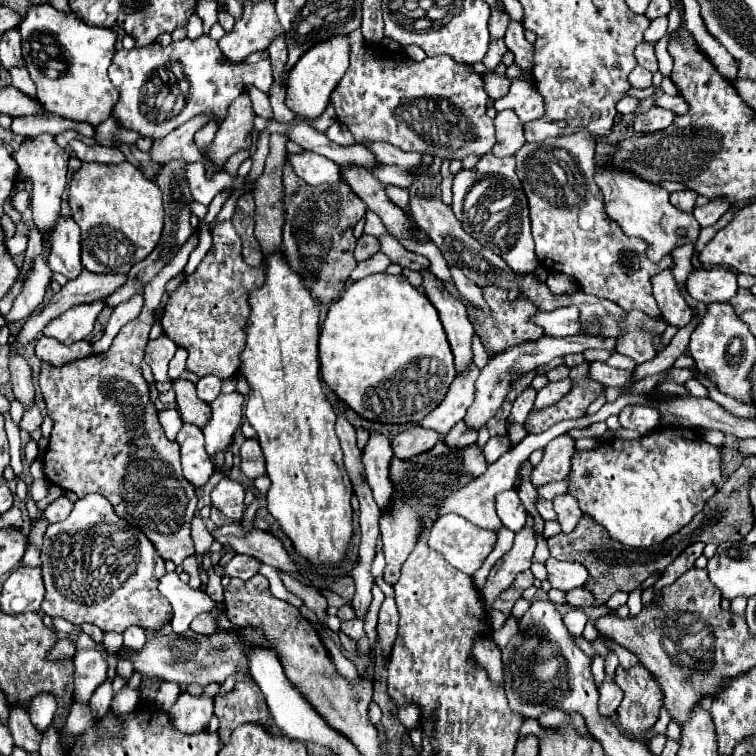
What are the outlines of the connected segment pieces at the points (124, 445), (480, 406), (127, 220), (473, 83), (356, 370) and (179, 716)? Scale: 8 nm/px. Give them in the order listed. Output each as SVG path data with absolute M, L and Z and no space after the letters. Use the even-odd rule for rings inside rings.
M194 236L182 246L182 250L162 268L162 272L144 288L144 308L138 318L122 326L122 330L116 334L112 346L104 354L94 354L82 360L66 362L66 366L50 366L48 362L42 362L38 384L42 390L42 396L46 400L48 416L54 420L52 436L46 448L46 466L44 474L46 480L52 484L72 490L78 494L78 498L86 494L102 494L108 498L114 506L114 512L128 520L132 526L140 528L148 540L154 544L158 554L164 560L172 560L176 566L182 564L186 556L194 554L194 544L190 538L190 522L196 512L196 490L186 482L180 466L180 450L178 442L172 442L164 436L164 430L158 422L158 410L150 402L150 390L148 382L142 378L140 362L144 360L144 350L148 344L150 328L154 326L154 310L160 304L160 298L164 294L164 286L170 278L180 274L188 262L190 252L198 246L194 242Z
M542 336L538 338L538 342L522 342L516 346L508 346L502 354L496 354L494 358L488 360L488 364L482 368L480 378L476 380L476 400L470 406L464 422L472 428L480 428L482 424L486 424L502 406L502 402L506 400L508 392L512 390L512 384L522 376L528 374L532 370L538 370L540 366L548 364L550 360L564 356L564 354L572 354L572 352L584 352L586 348L596 348L596 350L608 350L608 352L616 352L616 338L598 338L598 336L564 336L564 338L550 338L550 336Z
M130 162L82 164L72 176L68 204L82 228L82 266L94 274L126 274L154 250L162 236L162 192Z
M361 27L350 34L350 68L332 92L330 100L336 108L338 122L346 124L358 144L366 142L390 142L406 152L420 152L422 156L440 160L462 160L470 154L484 156L494 146L494 122L486 116L488 94L484 80L472 70L454 62L448 54L438 58L424 58L422 62L410 60L402 50L388 50L380 44L368 44Z
M372 274L354 282L340 300L332 302L320 332L320 366L326 384L366 420L384 424L420 422L446 396L456 376L454 354L450 350L438 312L426 294L412 286L406 276Z
M182 692L168 714L178 730L184 734L194 734L208 728L208 722L214 716L214 700L206 694L192 696Z

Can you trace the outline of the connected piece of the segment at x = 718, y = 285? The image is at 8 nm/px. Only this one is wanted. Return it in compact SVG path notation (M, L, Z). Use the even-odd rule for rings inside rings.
M700 268L692 270L692 274L688 276L688 294L702 304L728 302L736 296L736 292L738 292L736 272Z

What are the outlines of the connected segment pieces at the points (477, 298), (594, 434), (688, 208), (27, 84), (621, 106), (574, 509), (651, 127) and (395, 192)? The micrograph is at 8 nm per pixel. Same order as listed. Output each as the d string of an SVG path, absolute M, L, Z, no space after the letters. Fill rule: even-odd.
M450 268L450 272L452 272L452 278L454 278L454 284L456 284L458 292L460 292L464 298L468 298L474 306L482 306L482 312L484 312L484 314L490 314L490 306L486 306L486 300L482 298L482 290L480 290L474 282L470 282L470 280L462 274L460 268Z
M600 421L583 429L571 429L567 434L574 439L582 437L599 439L606 434L607 429L606 422Z
M684 190L684 192L674 192L674 194L670 194L670 202L678 208L678 210L682 210L682 212L690 212L692 214L692 210L694 210L694 202L696 202L696 192L692 192L692 190Z
M24 65L23 67L16 67L10 70L12 79L12 86L18 88L24 94L36 98L36 86L31 80L29 72Z
M626 96L626 98L622 98L622 100L618 102L618 112L620 112L620 114L632 114L632 112L636 112L638 106L640 106L640 100L638 100L638 98Z
M558 494L558 496L554 496L552 502L554 502L554 510L558 514L562 532L572 532L582 516L582 510L578 510L578 500L572 498L572 494Z
M652 106L646 112L638 114L634 120L634 132L656 132L656 130L664 130L674 122L676 114L672 110L662 110L660 106Z
M386 186L386 194L388 194L388 198L390 198L396 206L400 206L402 210L408 208L408 200L410 200L410 196L408 196L408 190L406 190L406 188Z

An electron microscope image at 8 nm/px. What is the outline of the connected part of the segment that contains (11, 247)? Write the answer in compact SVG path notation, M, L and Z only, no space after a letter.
M14 234L14 236L6 242L10 256L24 254L24 252L26 252L26 244L28 244L28 236L26 236L26 234Z

